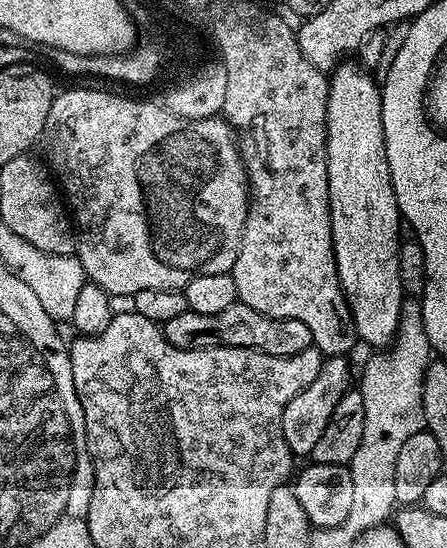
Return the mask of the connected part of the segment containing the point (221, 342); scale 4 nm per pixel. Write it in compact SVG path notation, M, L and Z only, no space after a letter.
M240 302L227 306L227 310L219 314L195 314L190 311L178 314L163 326L163 331L167 343L179 350L250 348L272 356L290 356L303 354L303 350L313 347L313 335L307 322L299 322L295 318L271 318Z

